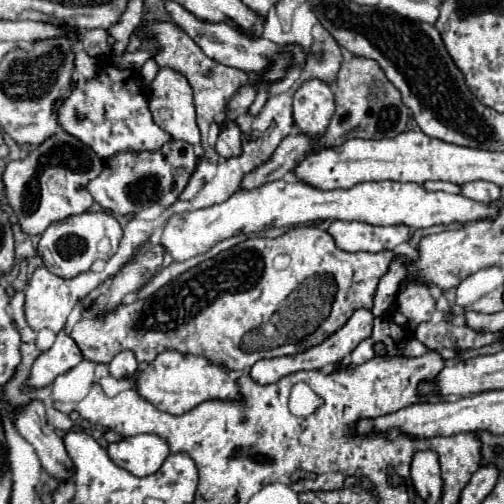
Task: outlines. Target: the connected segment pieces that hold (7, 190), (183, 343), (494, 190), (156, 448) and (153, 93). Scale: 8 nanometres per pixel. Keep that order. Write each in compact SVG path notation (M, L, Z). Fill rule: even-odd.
M60 130L52 138L46 138L38 148L30 150L24 160L8 162L2 182L6 200L16 214L22 232L34 236L42 234L52 222L86 212L94 204L86 186L100 172L102 160L96 152L90 146L84 146L78 138L72 138L72 134Z
M298 226L278 238L248 238L246 242L218 254L216 258L210 258L198 264L196 268L184 272L182 276L162 286L156 294L152 294L146 300L136 300L128 306L120 304L118 308L102 316L84 316L72 328L70 338L78 344L82 358L90 362L108 364L118 352L130 350L138 362L150 364L160 352L176 350L182 354L204 356L212 364L240 372L248 370L254 362L262 358L276 358L276 356L304 352L322 342L316 336L326 338L338 328L342 328L342 322L346 322L354 310L358 308L370 310L376 286L380 278L388 272L392 260L394 260L392 250L382 250L380 254L344 252L336 246L334 238L318 226ZM278 254L290 256L290 264L282 270L276 270L272 262ZM332 282L336 286L336 292L332 296L330 314L310 334L310 302L314 308L316 298L320 294L326 298L328 290L332 288Z
M468 182L462 184L462 196L482 204L492 204L500 198L500 188L492 182Z
M154 434L128 436L120 442L108 444L106 450L116 466L132 472L134 476L154 474L170 454L168 444Z
M162 68L158 70L154 82L150 84L150 96L148 96L148 108L152 112L154 122L172 138L176 140L184 140L192 146L200 144L200 130L196 126L196 114L194 114L194 98L192 98L192 88L188 84L188 80L170 70L170 68Z

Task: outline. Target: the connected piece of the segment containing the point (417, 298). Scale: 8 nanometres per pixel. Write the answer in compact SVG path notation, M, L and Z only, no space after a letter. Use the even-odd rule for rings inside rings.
M412 282L398 292L392 316L396 324L404 326L408 332L414 332L420 322L432 318L434 310L436 310L436 300L432 298L428 286Z

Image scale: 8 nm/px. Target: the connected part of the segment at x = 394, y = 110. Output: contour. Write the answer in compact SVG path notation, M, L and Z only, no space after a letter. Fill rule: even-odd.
M352 58L348 62L342 62L342 68L338 72L336 80L336 112L330 120L328 130L320 140L316 140L318 146L338 146L350 138L394 138L406 130L408 124L408 108L404 106L400 92L388 82L384 72L374 60L368 58Z

